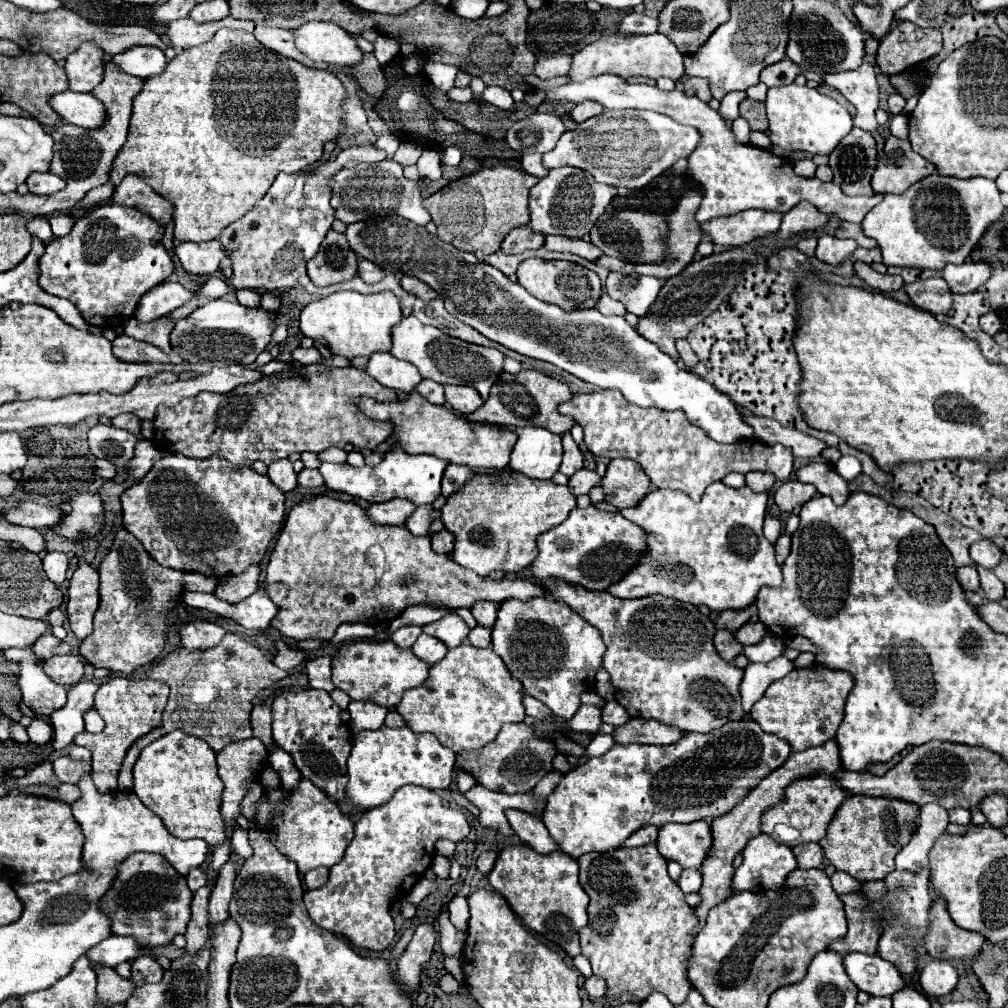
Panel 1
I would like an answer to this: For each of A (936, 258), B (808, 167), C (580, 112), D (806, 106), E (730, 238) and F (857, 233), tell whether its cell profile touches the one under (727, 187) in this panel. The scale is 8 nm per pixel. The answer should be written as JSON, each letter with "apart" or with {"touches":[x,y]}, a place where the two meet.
{"A":{"touches":[871,209]},"B":{"touches":[799,174]},"C":{"touches":[593,101]},"D":{"touches":[779,154]},"E":{"touches":[752,209]},"F":{"touches":[851,222]}}

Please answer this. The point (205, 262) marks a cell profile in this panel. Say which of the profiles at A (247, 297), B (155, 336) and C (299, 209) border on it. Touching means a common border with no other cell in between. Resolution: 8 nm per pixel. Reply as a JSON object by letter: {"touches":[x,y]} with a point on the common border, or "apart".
{"A":"apart","B":"apart","C":{"touches":[223,248]}}

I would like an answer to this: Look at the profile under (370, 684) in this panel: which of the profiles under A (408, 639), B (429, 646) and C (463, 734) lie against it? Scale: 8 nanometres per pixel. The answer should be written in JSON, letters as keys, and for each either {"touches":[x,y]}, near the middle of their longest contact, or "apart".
{"A":{"touches":[397,645]},"B":{"touches":[419,657]},"C":{"touches":[414,687]}}

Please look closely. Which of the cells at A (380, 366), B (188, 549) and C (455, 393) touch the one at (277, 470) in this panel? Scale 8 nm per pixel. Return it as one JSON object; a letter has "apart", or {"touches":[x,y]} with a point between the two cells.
{"A":"apart","B":{"touches":[275,484]},"C":"apart"}

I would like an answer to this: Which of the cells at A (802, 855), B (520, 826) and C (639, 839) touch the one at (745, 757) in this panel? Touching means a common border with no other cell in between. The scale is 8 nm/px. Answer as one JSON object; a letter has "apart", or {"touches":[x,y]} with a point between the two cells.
{"A":"apart","B":{"touches":[549,833]},"C":{"touches":[638,829]}}

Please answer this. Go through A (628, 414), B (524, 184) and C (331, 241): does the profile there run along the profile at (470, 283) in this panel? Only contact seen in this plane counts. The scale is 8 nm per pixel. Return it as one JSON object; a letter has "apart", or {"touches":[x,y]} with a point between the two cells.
{"A":{"touches":[673,410]},"B":{"touches":[453,245]},"C":{"touches":[348,246]}}

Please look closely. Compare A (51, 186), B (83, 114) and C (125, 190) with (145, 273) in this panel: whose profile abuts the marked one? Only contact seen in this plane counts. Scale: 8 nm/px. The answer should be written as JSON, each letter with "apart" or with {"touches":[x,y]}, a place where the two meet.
{"A":"apart","B":"apart","C":{"touches":[139,211]}}

